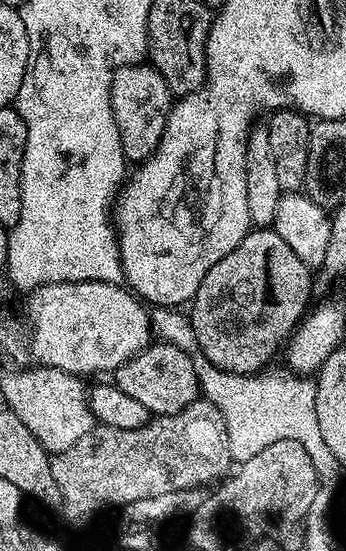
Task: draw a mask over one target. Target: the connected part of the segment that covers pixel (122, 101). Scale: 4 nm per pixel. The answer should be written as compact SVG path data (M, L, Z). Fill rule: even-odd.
M151 62L131 63L128 67L118 68L114 73L110 85L110 105L114 109L114 125L118 125L122 153L129 164L143 163L158 149L173 102L172 90Z

